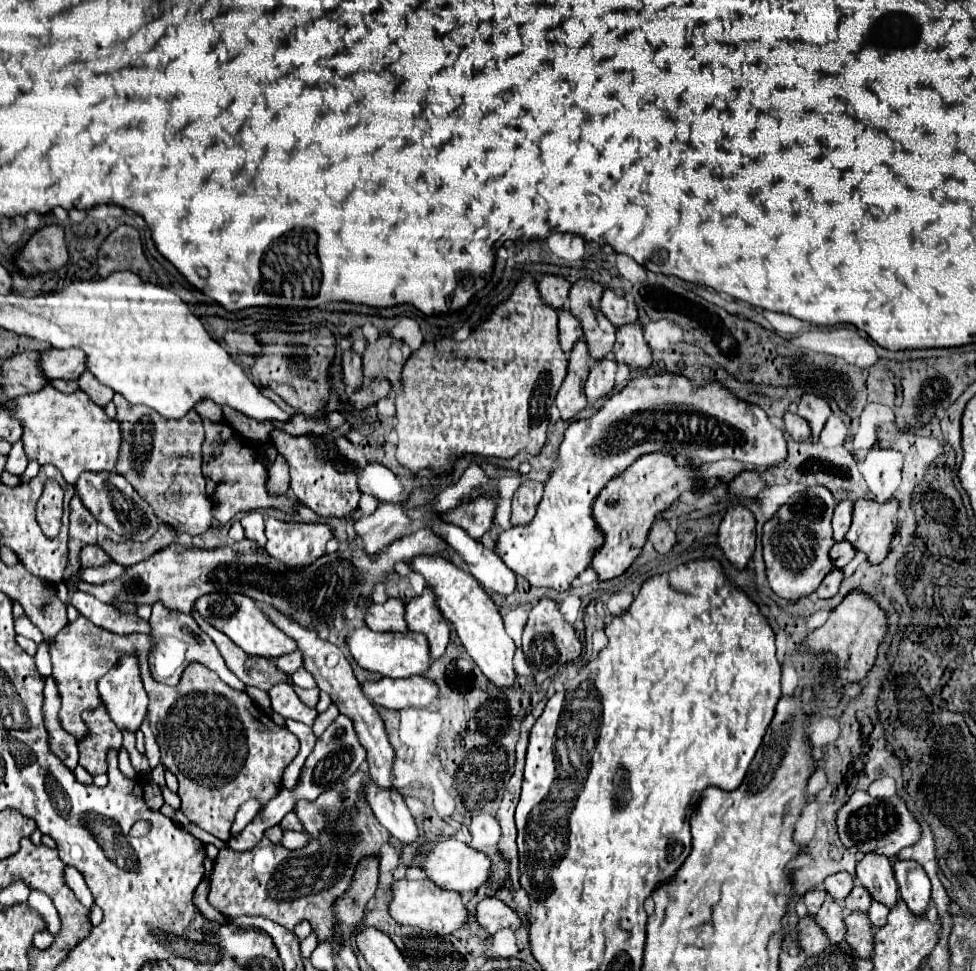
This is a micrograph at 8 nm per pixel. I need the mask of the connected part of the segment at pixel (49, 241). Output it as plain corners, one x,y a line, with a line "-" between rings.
59,225
43,227
41,231
33,233
21,255
17,257
17,265
27,273
39,273
39,271
51,271
59,269
67,263
67,249
63,239
63,229

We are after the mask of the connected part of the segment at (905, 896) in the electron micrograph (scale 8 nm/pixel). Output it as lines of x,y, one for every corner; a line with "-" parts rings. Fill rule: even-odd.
911,859
897,861
895,865
895,881
899,885
899,897
905,901
913,915
923,915
929,907
929,877
923,867

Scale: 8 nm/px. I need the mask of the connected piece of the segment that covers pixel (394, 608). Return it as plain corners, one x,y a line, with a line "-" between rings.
387,599
383,605
369,605
365,613
365,625
373,631
405,631
403,621
405,603
399,599

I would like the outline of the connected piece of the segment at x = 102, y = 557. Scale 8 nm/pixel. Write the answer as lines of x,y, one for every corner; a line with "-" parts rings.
87,545
83,551
81,551
81,567
97,567
97,565
105,565
109,563
111,559
107,557
105,551
101,551
97,545

